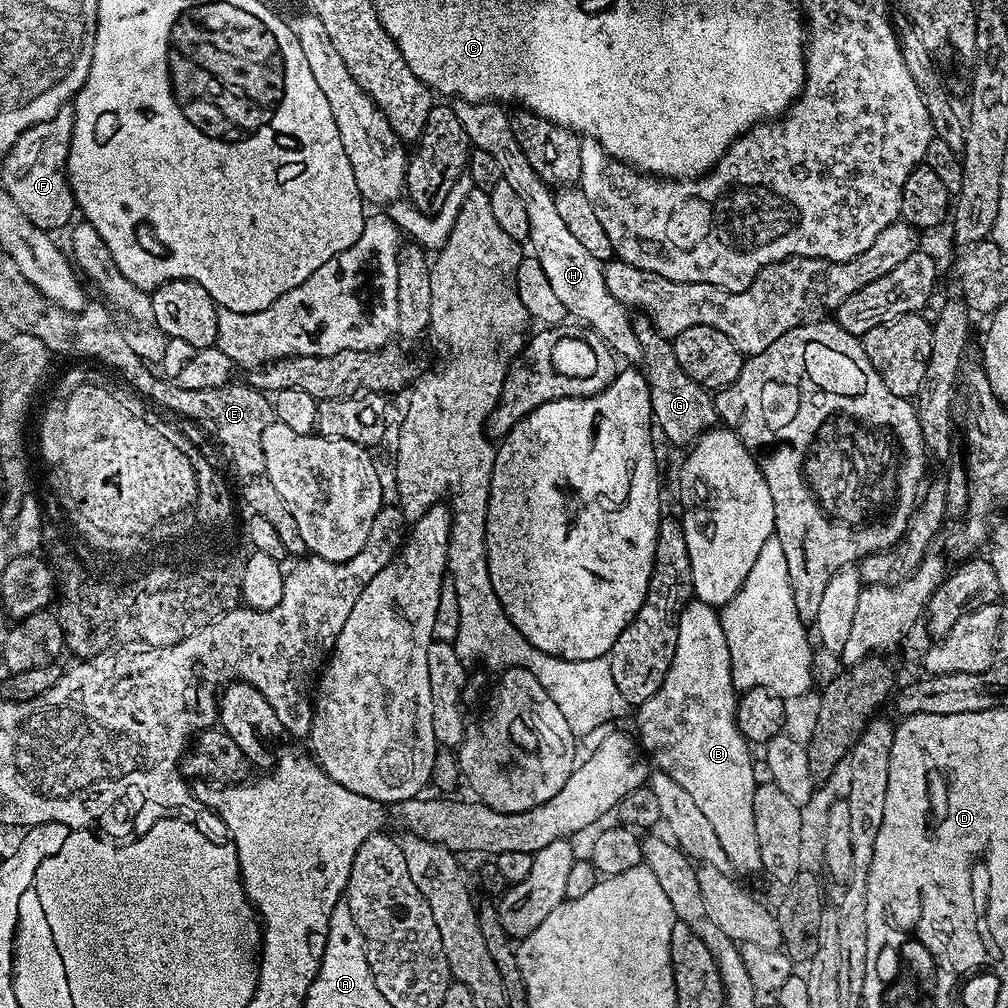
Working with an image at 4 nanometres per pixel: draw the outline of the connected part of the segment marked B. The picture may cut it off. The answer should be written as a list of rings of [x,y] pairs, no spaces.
[[[693,598],[688,601],[688,604],[684,607],[680,615],[680,621],[678,622],[678,646],[674,650],[674,662],[670,662],[670,670],[666,674],[666,678],[658,691],[646,703],[639,705],[637,712],[640,713],[636,716],[637,730],[635,729],[635,731],[638,733],[638,743],[650,757],[651,763],[659,771],[670,774],[670,778],[674,778],[674,782],[678,782],[678,786],[682,786],[682,790],[686,790],[686,794],[690,794],[690,798],[694,798],[694,803],[698,806],[698,810],[702,810],[702,814],[706,814],[706,822],[710,822],[710,826],[714,826],[714,834],[718,834],[718,842],[726,854],[728,864],[731,867],[736,867],[737,870],[735,869],[735,871],[737,873],[759,873],[761,871],[761,864],[758,833],[755,830],[754,822],[754,794],[758,785],[758,778],[756,778],[756,768],[752,765],[753,749],[740,732],[740,727],[736,721],[737,699],[738,691],[732,684],[730,648],[727,645],[726,634],[723,632],[723,622],[720,621],[720,613],[717,609],[711,608],[708,604],[703,604],[702,601]]]

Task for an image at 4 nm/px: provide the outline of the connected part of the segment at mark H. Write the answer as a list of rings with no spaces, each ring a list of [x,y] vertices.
[[[460,100],[455,109],[458,122],[462,122],[462,130],[466,130],[471,147],[486,150],[486,154],[493,156],[494,162],[498,162],[503,180],[526,205],[526,219],[530,222],[527,243],[532,244],[531,255],[541,264],[546,281],[562,302],[567,315],[598,333],[621,361],[642,361],[642,346],[638,346],[629,309],[618,303],[610,290],[606,290],[601,261],[596,260],[594,254],[588,253],[586,246],[582,246],[582,242],[570,234],[566,222],[562,222],[558,206],[554,206],[553,189],[544,184],[542,178],[538,178],[534,166],[526,162],[526,154],[522,154],[522,146],[518,146],[514,138],[509,113],[499,103],[475,100]]]

